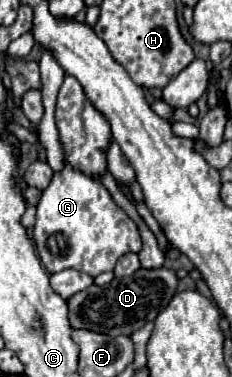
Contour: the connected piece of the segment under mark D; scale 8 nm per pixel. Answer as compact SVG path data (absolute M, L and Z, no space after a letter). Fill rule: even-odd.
M169 268L137 270L125 278L113 278L105 286L89 286L67 300L69 324L75 330L91 330L107 336L131 336L145 322L155 320L157 314L169 304L177 288L177 276Z

